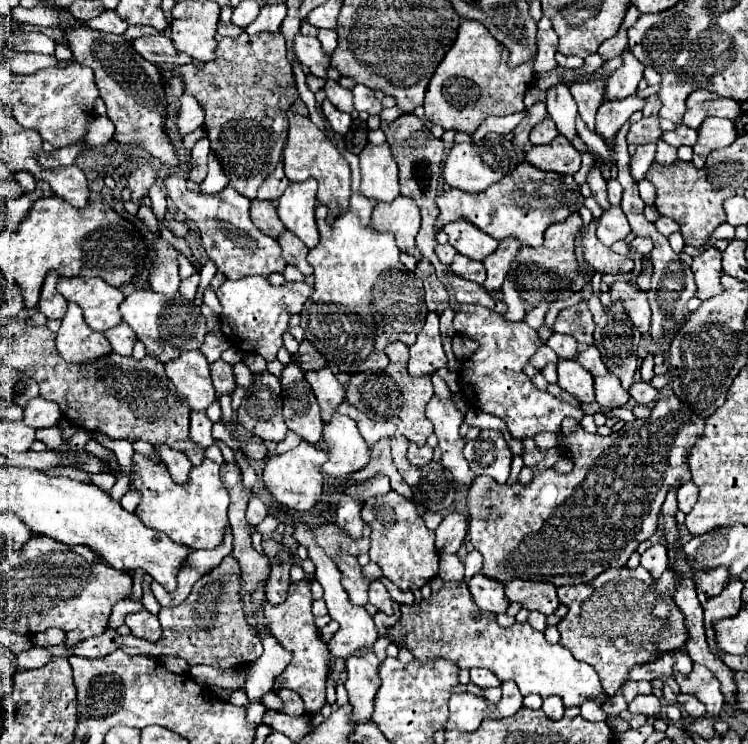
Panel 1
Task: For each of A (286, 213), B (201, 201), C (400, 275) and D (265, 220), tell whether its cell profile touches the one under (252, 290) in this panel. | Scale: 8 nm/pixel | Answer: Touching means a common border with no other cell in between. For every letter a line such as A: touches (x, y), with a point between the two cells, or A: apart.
A: apart
B: touches (248, 276)
C: touches (307, 300)
D: apart

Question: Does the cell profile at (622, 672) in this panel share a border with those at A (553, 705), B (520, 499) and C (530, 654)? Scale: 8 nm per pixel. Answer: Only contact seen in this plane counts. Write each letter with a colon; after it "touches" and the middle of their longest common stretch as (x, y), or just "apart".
A: apart
B: touches (592, 578)
C: touches (589, 664)

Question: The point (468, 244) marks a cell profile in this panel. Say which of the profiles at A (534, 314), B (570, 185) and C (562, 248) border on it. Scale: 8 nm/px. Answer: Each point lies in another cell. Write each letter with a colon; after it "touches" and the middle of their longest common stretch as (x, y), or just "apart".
A: apart
B: touches (473, 224)
C: apart

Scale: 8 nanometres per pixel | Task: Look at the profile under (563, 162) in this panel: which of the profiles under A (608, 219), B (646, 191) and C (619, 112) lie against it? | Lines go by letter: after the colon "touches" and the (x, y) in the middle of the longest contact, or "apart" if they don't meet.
A: apart
B: apart
C: apart

